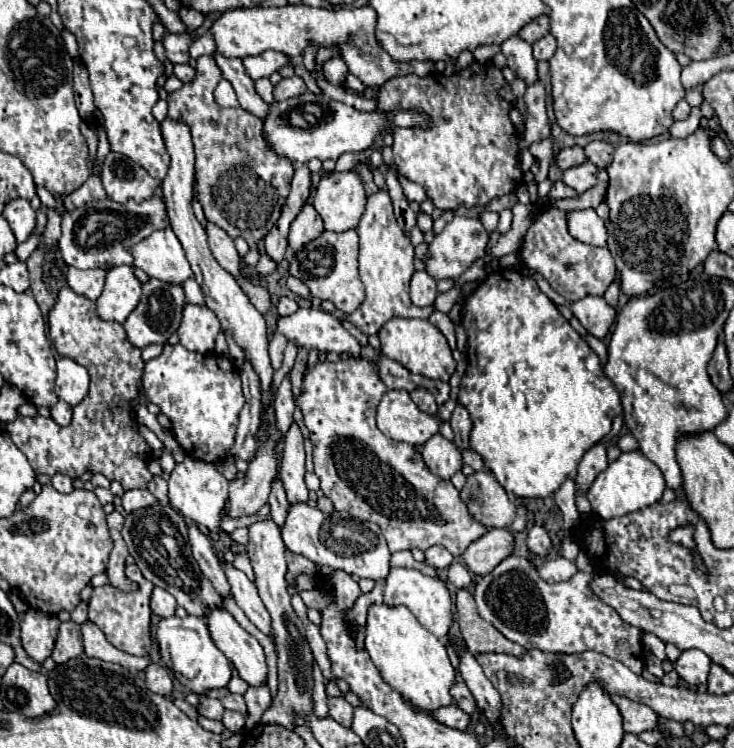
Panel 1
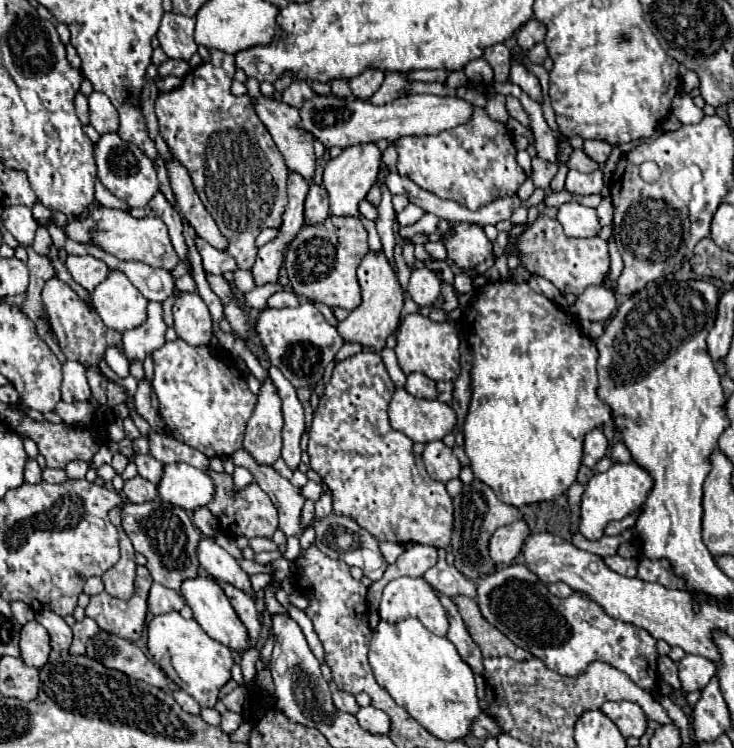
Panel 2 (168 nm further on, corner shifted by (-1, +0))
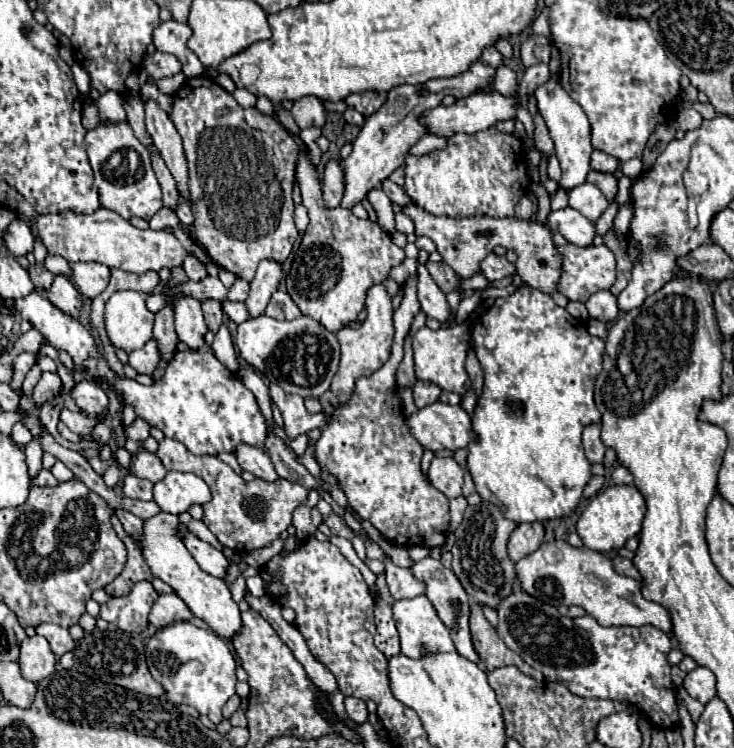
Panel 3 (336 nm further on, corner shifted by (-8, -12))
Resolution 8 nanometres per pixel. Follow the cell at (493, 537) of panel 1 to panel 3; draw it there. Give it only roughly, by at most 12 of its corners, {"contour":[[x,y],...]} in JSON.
{"contour":[[542,522],[518,524],[508,540],[512,562],[540,548]]}

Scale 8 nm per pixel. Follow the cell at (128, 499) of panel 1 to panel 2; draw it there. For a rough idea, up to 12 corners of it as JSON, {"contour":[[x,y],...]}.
{"contour":[[141,476],[125,482],[127,502],[155,500],[157,486]]}

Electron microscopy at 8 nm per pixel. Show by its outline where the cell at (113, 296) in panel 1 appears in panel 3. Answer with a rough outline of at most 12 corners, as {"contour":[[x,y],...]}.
{"contour":[[114,292],[106,330],[116,348],[152,338],[148,294]]}

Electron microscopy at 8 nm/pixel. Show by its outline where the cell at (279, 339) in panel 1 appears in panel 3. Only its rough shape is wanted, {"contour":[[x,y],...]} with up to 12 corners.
{"contour":[[270,384],[270,398],[282,412],[290,438],[328,422],[324,410],[308,414],[304,398]]}

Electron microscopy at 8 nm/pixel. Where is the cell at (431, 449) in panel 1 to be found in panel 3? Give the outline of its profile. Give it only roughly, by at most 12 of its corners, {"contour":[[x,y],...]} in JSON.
{"contour":[[434,456],[430,484],[446,498],[462,494],[464,470],[450,456]]}

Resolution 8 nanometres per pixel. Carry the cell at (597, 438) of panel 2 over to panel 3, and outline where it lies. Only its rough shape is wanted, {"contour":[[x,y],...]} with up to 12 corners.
{"contour":[[588,424],[582,444],[590,462],[602,462],[600,424]]}

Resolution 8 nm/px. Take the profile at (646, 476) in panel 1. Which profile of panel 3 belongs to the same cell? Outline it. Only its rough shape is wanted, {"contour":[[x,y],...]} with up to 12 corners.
{"contour":[[608,486],[576,532],[594,552],[640,534],[646,502],[636,486]]}

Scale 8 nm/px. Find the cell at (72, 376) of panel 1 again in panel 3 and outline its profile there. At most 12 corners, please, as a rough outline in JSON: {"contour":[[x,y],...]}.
{"contour":[[82,380],[72,388],[76,406],[102,416],[108,396],[94,382]]}

